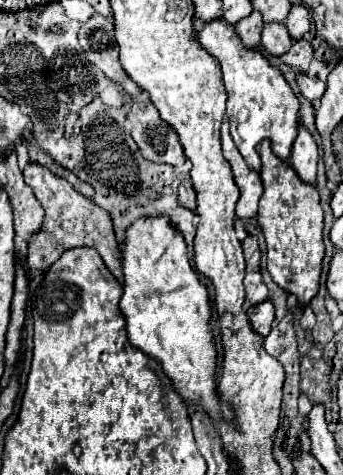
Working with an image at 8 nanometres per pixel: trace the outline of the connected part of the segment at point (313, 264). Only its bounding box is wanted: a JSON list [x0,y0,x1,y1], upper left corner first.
[258,142,324,308]

